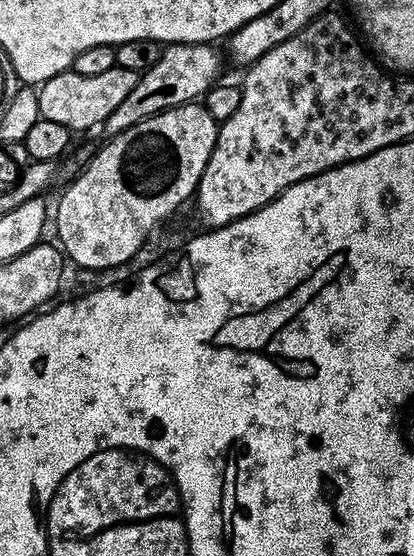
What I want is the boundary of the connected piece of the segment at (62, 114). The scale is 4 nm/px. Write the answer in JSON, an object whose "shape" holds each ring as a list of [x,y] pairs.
{"shape":[[[111,68],[103,74],[78,74],[71,70],[60,72],[54,78],[50,78],[45,84],[39,85],[36,97],[40,107],[41,117],[50,122],[59,122],[62,126],[71,128],[73,133],[80,134],[87,128],[99,129],[118,106],[134,90],[138,73],[125,68]]]}

